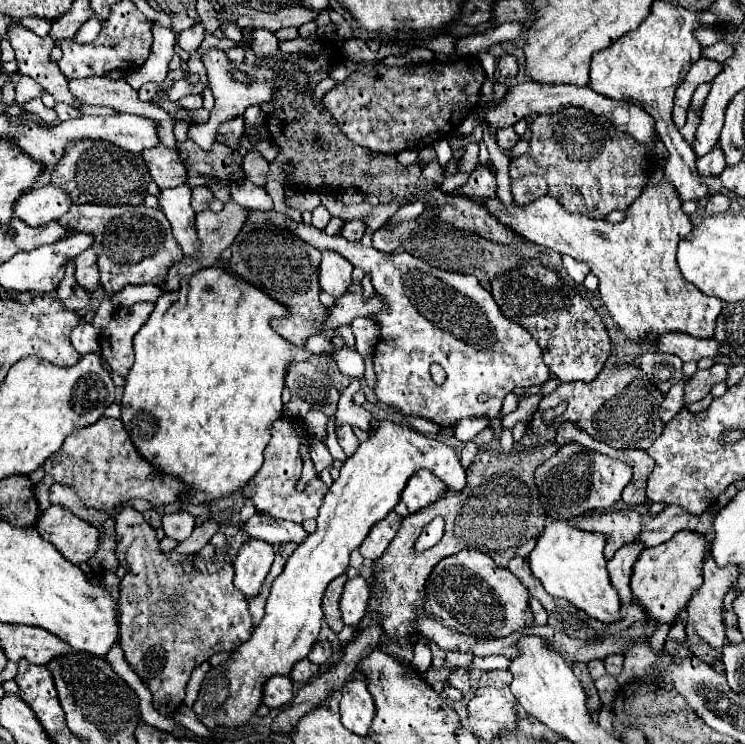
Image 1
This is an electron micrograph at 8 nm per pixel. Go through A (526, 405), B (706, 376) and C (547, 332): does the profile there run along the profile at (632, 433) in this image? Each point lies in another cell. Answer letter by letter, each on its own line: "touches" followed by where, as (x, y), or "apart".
A: touches (535, 411)
B: apart
C: touches (583, 381)

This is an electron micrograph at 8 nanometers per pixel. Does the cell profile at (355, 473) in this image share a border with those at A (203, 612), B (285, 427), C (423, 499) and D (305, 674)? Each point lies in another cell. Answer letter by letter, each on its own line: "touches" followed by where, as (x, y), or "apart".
A: touches (243, 642)
B: touches (322, 502)
C: touches (430, 473)
D: touches (295, 663)

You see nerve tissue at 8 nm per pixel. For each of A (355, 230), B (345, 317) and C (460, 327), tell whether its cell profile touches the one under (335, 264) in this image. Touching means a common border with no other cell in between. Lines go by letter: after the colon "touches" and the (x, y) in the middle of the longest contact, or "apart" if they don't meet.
A: apart
B: touches (345, 291)
C: touches (341, 256)

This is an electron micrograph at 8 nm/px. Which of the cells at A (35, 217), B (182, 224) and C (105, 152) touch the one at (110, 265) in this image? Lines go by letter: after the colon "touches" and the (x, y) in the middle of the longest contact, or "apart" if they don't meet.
A: touches (65, 213)
B: touches (172, 230)
C: touches (107, 205)

